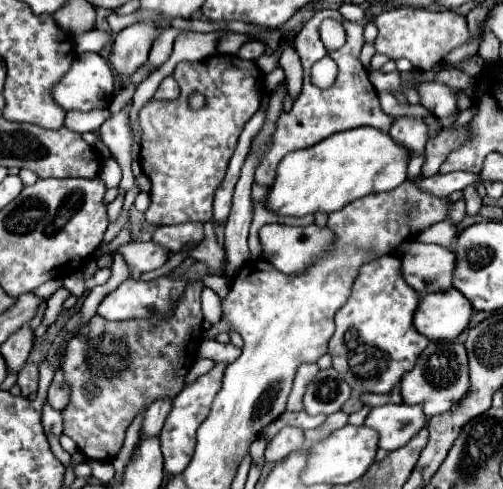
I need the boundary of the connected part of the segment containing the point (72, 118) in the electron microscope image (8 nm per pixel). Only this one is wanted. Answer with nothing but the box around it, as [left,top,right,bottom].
[64,109,112,133]

